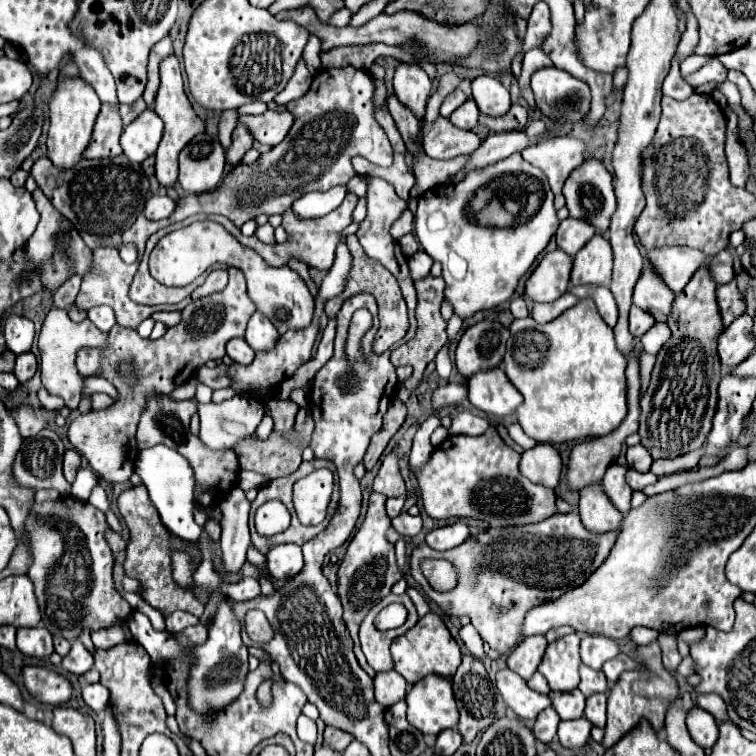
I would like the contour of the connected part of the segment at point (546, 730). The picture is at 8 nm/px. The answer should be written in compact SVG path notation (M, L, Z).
M554 707L544 709L544 711L538 715L536 725L534 725L534 735L536 735L536 739L540 739L542 743L550 743L550 741L556 737L558 723L560 723L560 717L556 715Z

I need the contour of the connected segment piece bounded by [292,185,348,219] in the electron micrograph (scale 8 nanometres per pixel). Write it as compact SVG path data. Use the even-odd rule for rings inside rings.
M336 185L330 191L324 193L308 193L304 197L300 197L292 209L300 219L312 219L312 217L322 217L326 213L330 213L332 209L336 209L344 197L346 197L346 185Z

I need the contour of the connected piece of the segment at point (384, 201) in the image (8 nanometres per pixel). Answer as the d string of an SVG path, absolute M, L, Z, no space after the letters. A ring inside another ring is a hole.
M372 177L370 185L368 185L368 193L366 193L366 199L368 199L368 215L366 219L360 223L360 229L356 233L364 253L370 257L370 259L376 259L378 263L382 263L390 273L398 275L398 281L400 281L400 289L402 289L402 295L406 299L406 305L408 305L408 311L410 311L410 321L416 321L414 319L414 311L416 311L416 289L414 289L414 283L408 275L408 259L406 255L402 253L400 245L392 239L392 235L388 233L390 225L400 217L400 213L406 209L406 201L402 201L394 187L390 183L386 183L384 179L376 179Z

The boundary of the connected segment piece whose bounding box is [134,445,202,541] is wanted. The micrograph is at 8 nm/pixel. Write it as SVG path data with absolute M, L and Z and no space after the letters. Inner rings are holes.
M156 445L138 453L134 471L142 477L148 493L152 495L152 503L160 513L162 523L168 531L184 541L198 541L202 527L194 521L192 511L196 509L196 479L190 463L177 451L164 445Z

